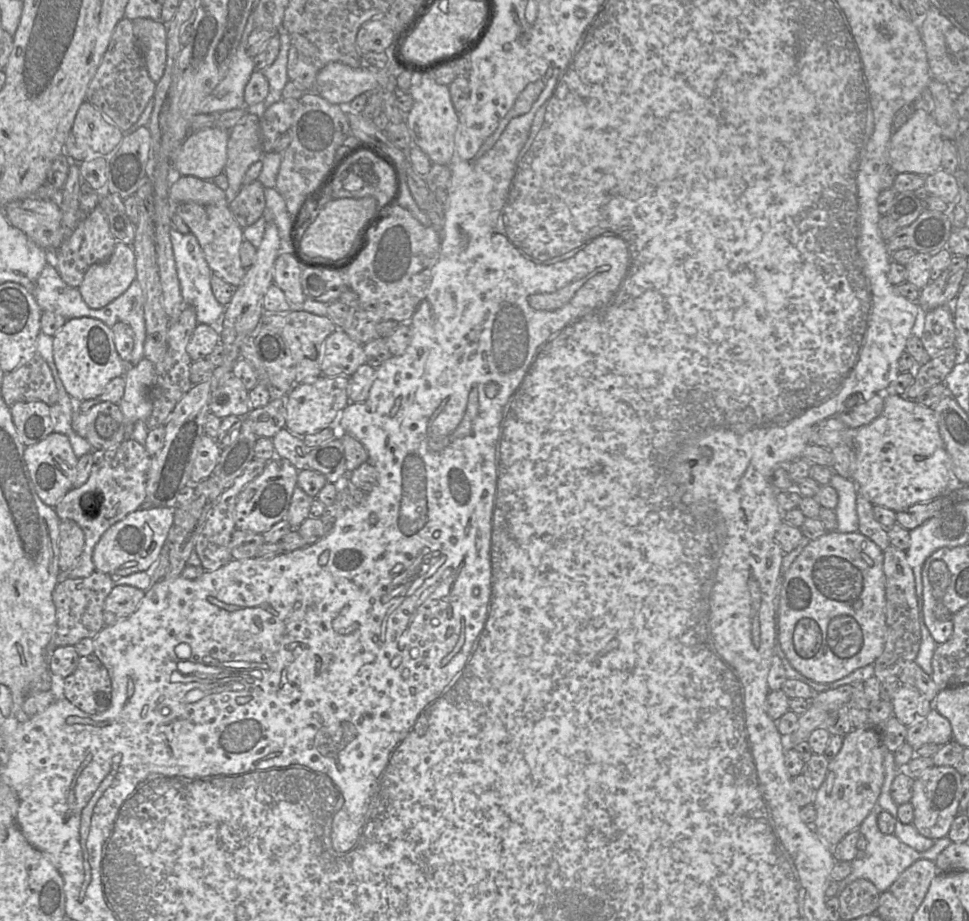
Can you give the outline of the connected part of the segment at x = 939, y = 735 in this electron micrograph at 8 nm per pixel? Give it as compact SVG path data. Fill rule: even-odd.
M934 707L923 720L907 728L906 743L914 750L925 744L943 746L952 739L949 720L939 714Z

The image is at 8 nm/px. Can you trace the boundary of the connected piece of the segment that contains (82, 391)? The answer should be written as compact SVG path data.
M90 317L72 318L65 322L53 336L53 358L59 378L75 402L98 397L112 379L124 376L128 368L117 353L112 329Z

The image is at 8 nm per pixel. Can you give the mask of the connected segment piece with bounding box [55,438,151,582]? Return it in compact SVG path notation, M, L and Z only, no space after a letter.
M127 438L118 447L93 450L93 466L88 480L78 488L72 488L55 506L60 519L72 520L85 535L85 546L76 562L59 574L59 582L65 579L89 577L96 569L92 555L95 545L106 530L129 513L138 510L146 499L147 471L151 456L144 445Z

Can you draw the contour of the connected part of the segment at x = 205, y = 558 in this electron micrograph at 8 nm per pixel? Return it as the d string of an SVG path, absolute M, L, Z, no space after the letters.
M254 458L244 472L234 481L233 485L224 490L217 503L210 512L195 544L201 566L205 571L216 571L228 564L232 559L243 560L256 557L257 552L265 543L262 534L236 529L234 522L234 510L238 497L243 488L265 469L268 461Z

